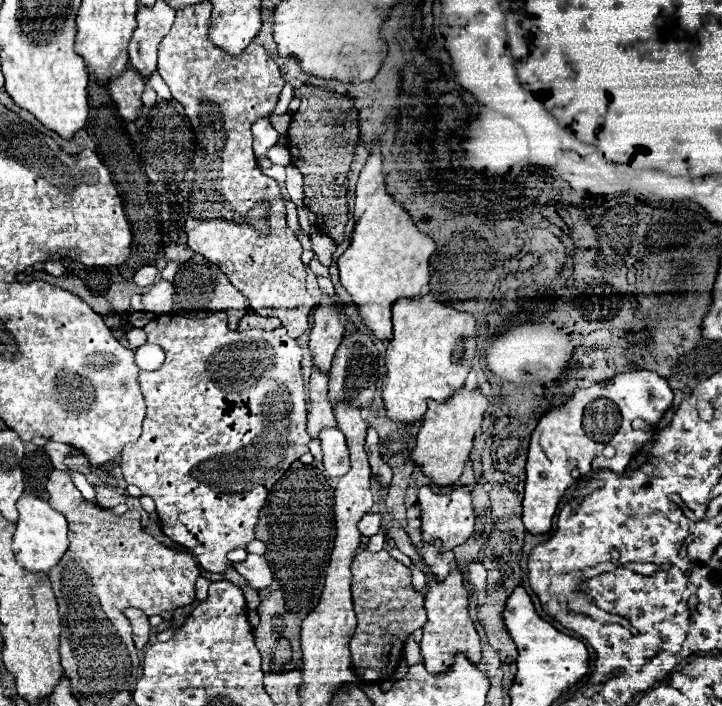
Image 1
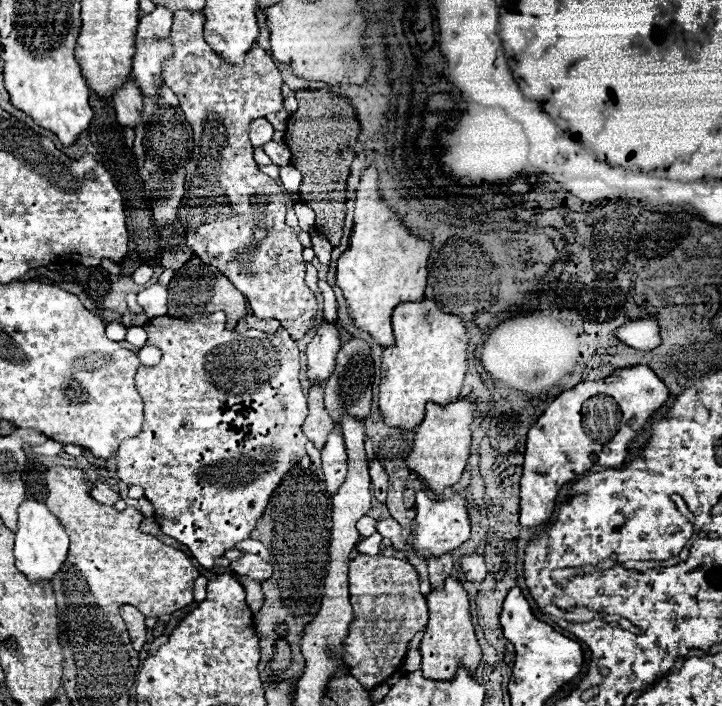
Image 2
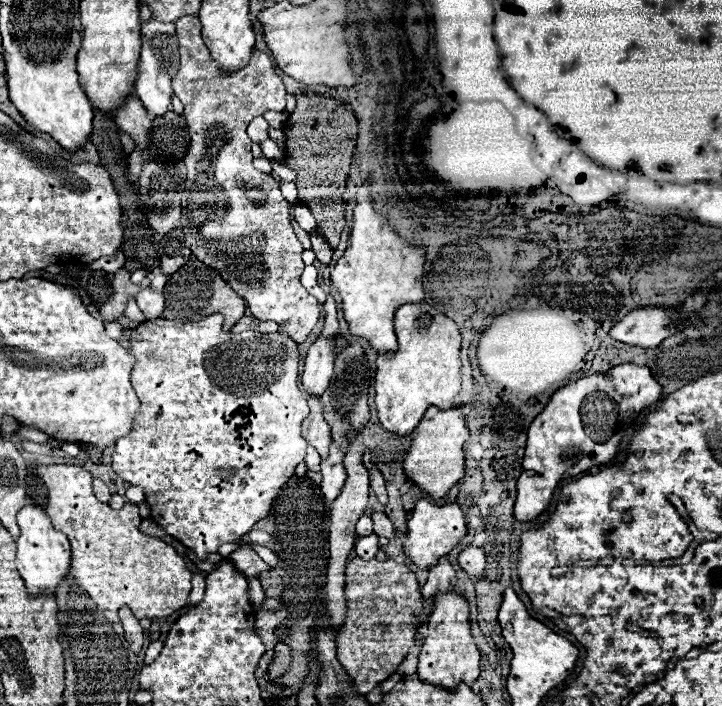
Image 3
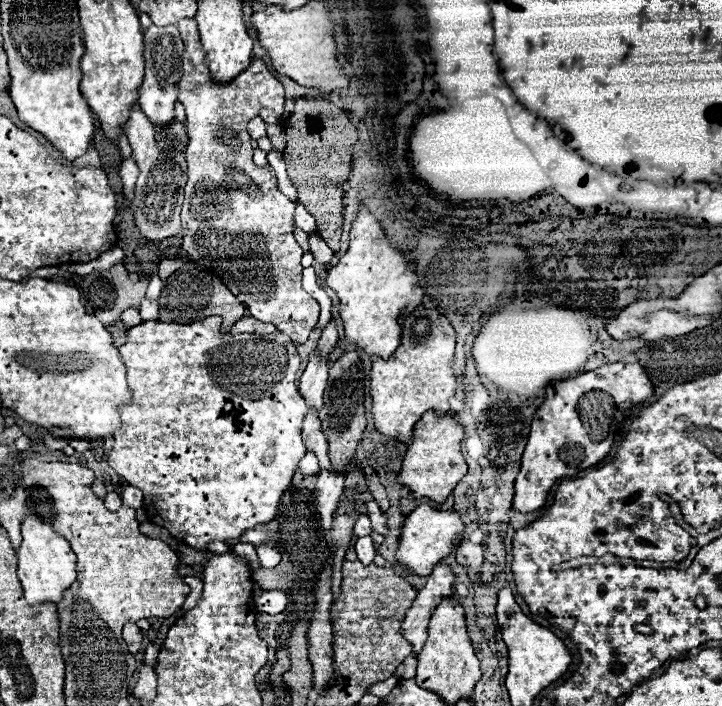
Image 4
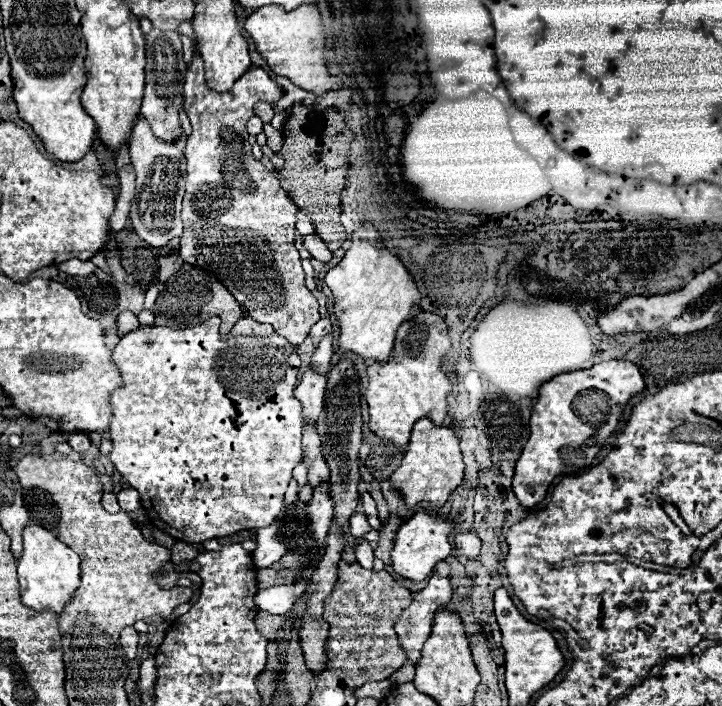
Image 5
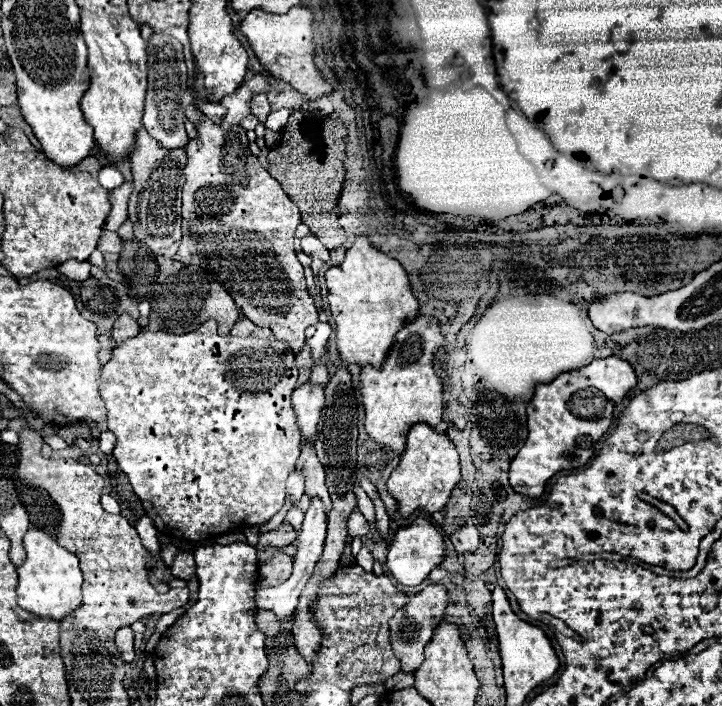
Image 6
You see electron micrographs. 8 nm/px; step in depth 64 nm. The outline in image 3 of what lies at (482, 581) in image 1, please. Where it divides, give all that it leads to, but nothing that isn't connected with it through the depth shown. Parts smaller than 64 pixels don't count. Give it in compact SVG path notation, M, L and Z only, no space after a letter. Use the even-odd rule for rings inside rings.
M468 546L458 554L458 564L462 570L466 570L470 576L482 576L484 574L484 550L480 546Z

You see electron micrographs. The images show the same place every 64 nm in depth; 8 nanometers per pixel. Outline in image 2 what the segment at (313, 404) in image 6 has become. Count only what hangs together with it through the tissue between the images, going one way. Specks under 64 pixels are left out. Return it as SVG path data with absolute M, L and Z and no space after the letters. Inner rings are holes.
M322 322L316 336L306 348L308 362L306 362L306 378L310 384L324 384L334 372L334 360L340 350L338 326Z

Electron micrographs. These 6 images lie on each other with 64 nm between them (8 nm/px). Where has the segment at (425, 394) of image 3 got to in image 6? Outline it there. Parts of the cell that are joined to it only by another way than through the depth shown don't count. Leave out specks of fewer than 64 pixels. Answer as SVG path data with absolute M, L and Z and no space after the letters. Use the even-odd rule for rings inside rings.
M418 316L396 334L396 340L380 368L362 366L358 390L362 392L366 414L364 428L372 442L402 454L406 446L406 434L414 424L424 422L434 428L442 422L444 384L432 368L434 352L440 346L444 346L444 338L440 336L438 320L432 316Z

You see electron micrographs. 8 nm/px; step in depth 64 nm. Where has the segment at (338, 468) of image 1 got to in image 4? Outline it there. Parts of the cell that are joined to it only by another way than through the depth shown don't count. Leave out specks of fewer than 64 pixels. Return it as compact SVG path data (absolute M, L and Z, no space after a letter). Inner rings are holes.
M320 472L318 474L314 502L316 502L322 530L332 528L332 516L340 504L342 494L344 494L344 476L338 476L336 472Z

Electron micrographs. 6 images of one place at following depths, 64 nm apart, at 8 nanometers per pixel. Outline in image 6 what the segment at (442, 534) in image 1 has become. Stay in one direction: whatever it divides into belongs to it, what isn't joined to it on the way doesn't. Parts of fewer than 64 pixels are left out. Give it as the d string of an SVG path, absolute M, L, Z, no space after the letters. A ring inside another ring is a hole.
M418 518L412 526L408 528L400 528L388 548L388 556L386 556L386 566L388 572L398 580L398 584L404 586L418 586L420 582L426 580L426 576L444 560L444 538L440 534L438 528L434 528L428 520Z

